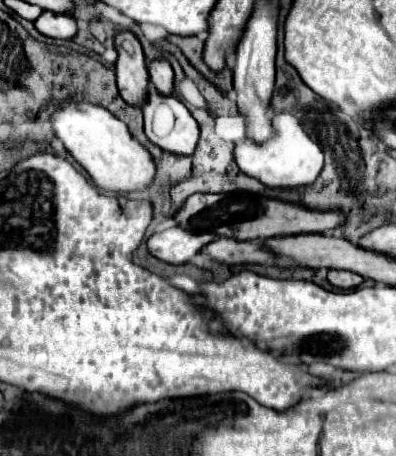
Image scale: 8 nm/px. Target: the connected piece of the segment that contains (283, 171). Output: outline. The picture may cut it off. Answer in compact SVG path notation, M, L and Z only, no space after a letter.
M281 112L273 118L275 136L265 144L257 146L251 140L241 140L235 144L235 160L243 174L257 178L261 184L269 188L301 188L313 184L313 180L323 170L323 150L315 144L305 130L301 128L299 120L293 114Z

